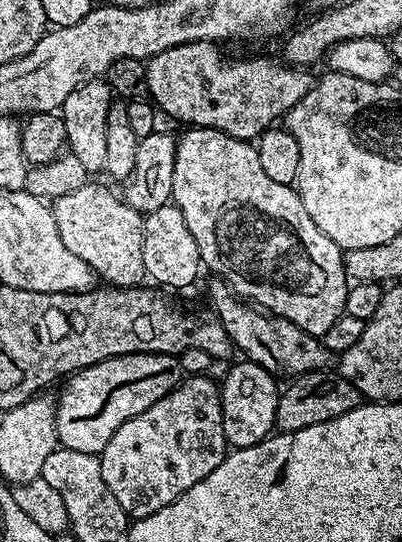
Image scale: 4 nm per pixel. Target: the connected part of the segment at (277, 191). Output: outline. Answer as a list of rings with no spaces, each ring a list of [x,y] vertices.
[[[196,126],[187,128],[187,130],[178,139],[179,147],[177,148],[177,160],[173,170],[173,192],[171,193],[171,202],[181,212],[181,216],[185,216],[185,225],[189,228],[189,232],[193,234],[193,240],[197,240],[197,252],[199,253],[199,261],[204,267],[207,266],[212,271],[212,275],[222,278],[224,282],[229,284],[229,288],[233,294],[238,294],[240,298],[254,304],[256,307],[262,308],[266,313],[289,320],[293,324],[297,324],[297,328],[301,328],[305,332],[321,336],[325,332],[329,332],[329,328],[333,328],[333,324],[337,324],[339,318],[342,318],[347,309],[347,291],[349,289],[349,279],[347,269],[343,263],[344,251],[337,244],[333,244],[333,240],[329,240],[329,236],[325,236],[325,232],[321,232],[321,228],[317,228],[317,224],[313,224],[313,220],[309,217],[309,212],[305,212],[305,204],[301,204],[301,196],[298,189],[294,185],[286,186],[285,184],[277,184],[277,180],[272,180],[270,176],[265,176],[265,168],[261,168],[261,156],[258,149],[250,141],[234,138],[220,130],[214,130],[208,126]]]

